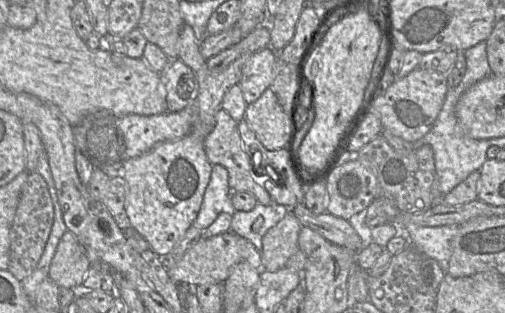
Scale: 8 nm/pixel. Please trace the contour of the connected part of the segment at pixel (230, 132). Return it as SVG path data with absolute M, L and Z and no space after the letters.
M220 109L216 113L214 128L206 137L204 148L207 158L212 165L219 164L227 169L229 187L233 192L248 192L256 198L258 203L267 206L276 206L276 203L265 188L254 181L253 166L250 157L245 152L237 122L224 109Z

